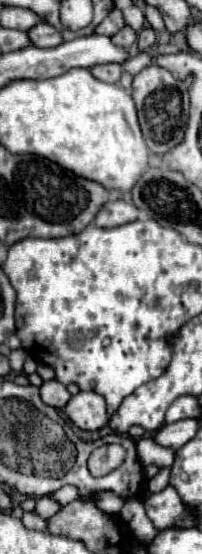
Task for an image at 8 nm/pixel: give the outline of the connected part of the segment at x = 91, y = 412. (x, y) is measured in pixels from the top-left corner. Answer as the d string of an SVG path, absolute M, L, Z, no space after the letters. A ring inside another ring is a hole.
M81 391L65 405L67 417L85 431L97 431L109 423L105 399L95 391Z

